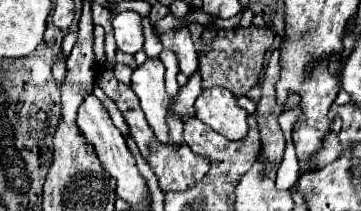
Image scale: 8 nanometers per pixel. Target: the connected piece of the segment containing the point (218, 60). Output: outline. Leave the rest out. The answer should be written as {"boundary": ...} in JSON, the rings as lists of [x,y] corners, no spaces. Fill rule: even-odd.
{"boundary":[[[191,23],[189,25],[193,41],[197,51],[201,53],[209,53],[213,51],[213,59],[201,59],[201,79],[203,79],[203,87],[225,87],[229,89],[235,97],[245,95],[251,87],[255,87],[263,75],[263,63],[265,63],[265,55],[271,51],[273,41],[275,41],[275,33],[269,27],[237,27],[237,29],[221,29],[217,41],[213,41],[213,45],[209,45],[209,49],[201,49],[201,25],[199,23]]]}

